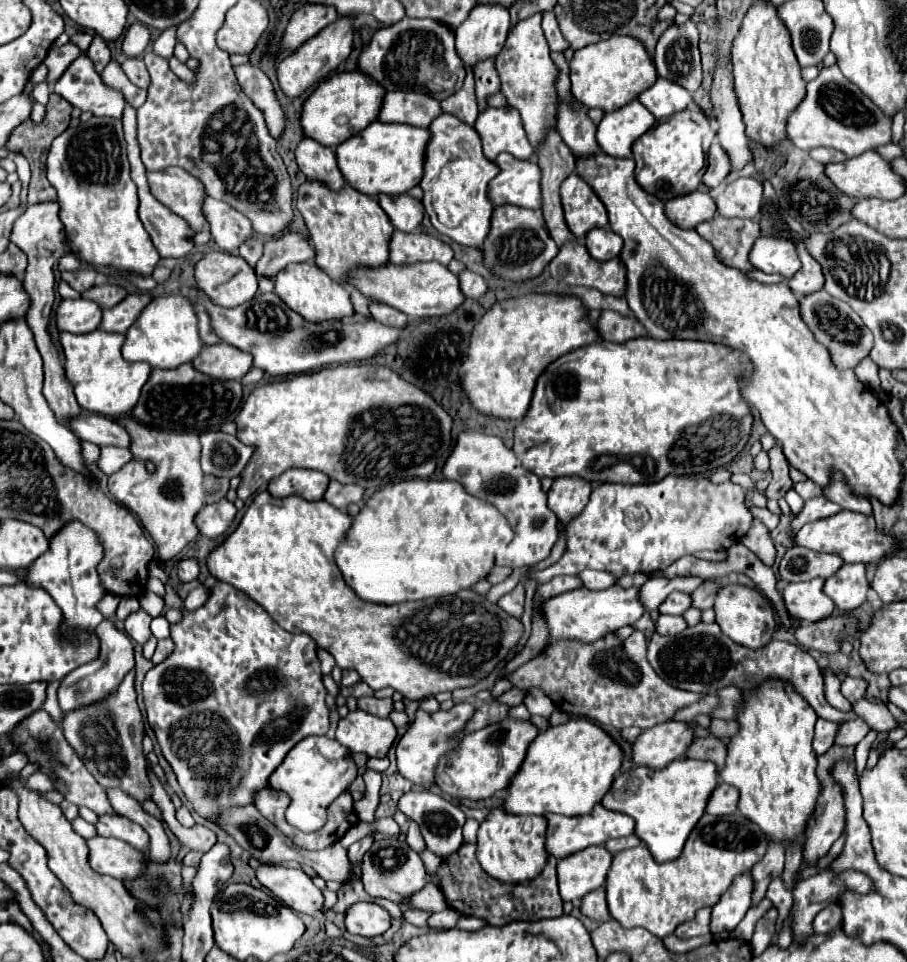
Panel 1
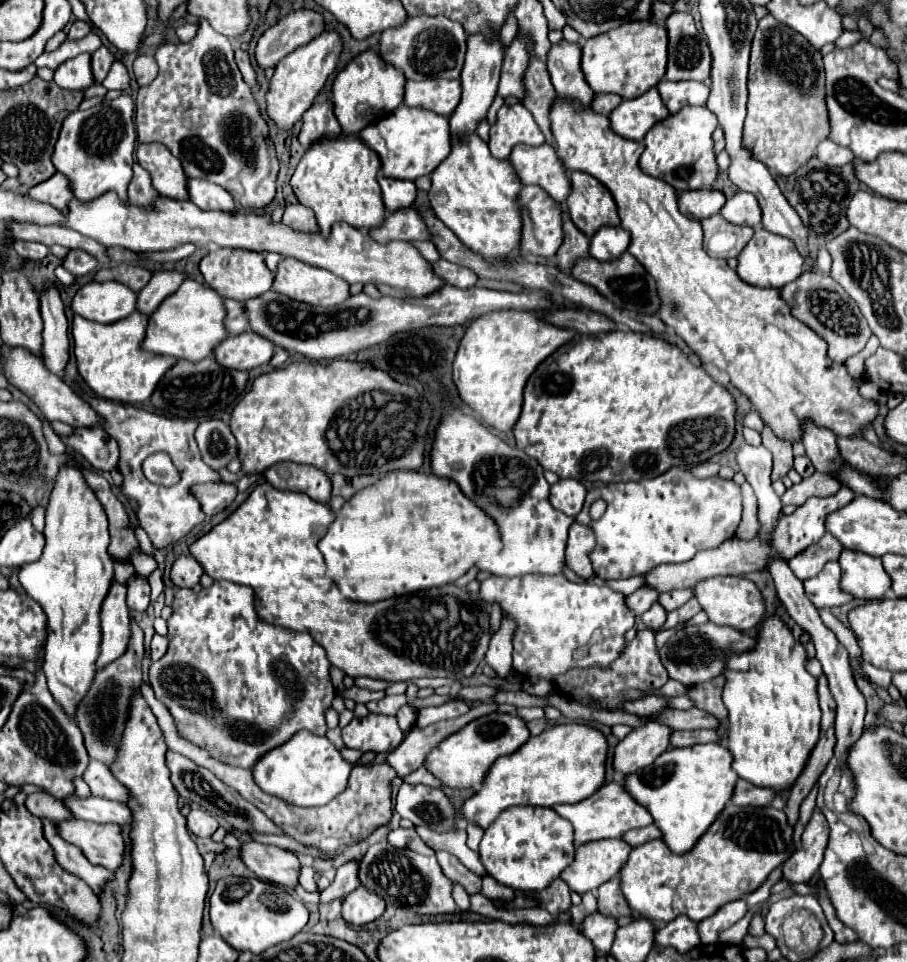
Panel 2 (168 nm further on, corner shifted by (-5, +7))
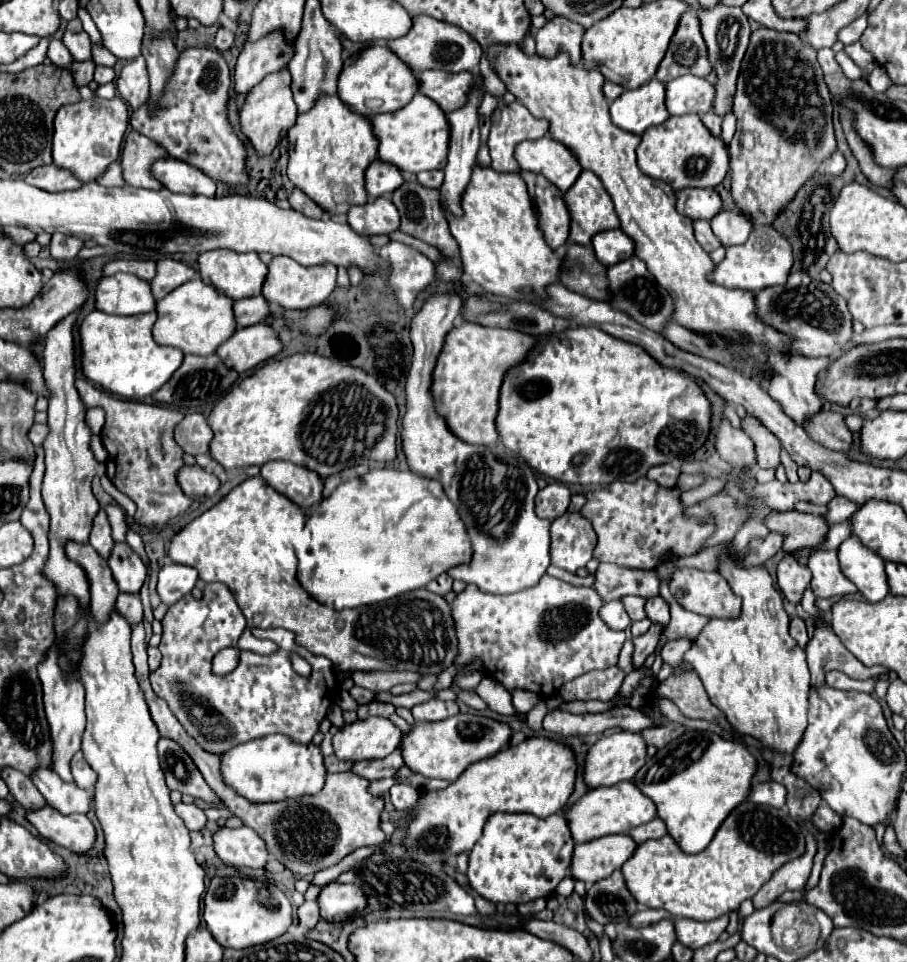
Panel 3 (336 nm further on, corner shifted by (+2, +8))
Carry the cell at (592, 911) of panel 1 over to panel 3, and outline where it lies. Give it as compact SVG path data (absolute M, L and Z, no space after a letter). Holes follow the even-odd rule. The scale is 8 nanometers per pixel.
M615 871L607 879L589 885L585 893L585 909L597 923L613 923L621 927L637 913L639 905L627 891L623 873Z

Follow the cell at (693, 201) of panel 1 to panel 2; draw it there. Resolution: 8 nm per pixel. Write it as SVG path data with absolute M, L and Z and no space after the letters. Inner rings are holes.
M688 190L678 196L678 208L682 214L690 214L696 220L704 220L724 206L726 196L718 190Z

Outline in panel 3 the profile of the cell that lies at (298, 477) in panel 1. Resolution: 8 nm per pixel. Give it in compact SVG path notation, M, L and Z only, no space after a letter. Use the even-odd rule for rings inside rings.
M269 461L261 467L261 477L277 493L283 493L299 507L309 507L323 499L323 479L305 467L285 461Z

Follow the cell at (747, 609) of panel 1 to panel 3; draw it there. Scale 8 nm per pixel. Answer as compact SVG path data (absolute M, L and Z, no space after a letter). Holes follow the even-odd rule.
M677 567L677 571L673 571L673 575L669 577L669 589L681 607L705 617L733 619L741 611L741 599L729 589L727 581L719 573L713 573L713 571Z

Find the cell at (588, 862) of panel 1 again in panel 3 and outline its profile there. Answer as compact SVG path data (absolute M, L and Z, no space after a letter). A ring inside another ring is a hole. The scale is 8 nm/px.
M609 835L591 843L575 845L571 873L575 879L595 883L619 869L637 849L629 835Z

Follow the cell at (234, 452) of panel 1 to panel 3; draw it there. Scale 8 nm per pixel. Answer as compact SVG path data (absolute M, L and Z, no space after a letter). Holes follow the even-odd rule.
M201 413L187 415L173 431L177 445L191 455L207 453L209 443L213 439L213 431L207 425L207 419Z

